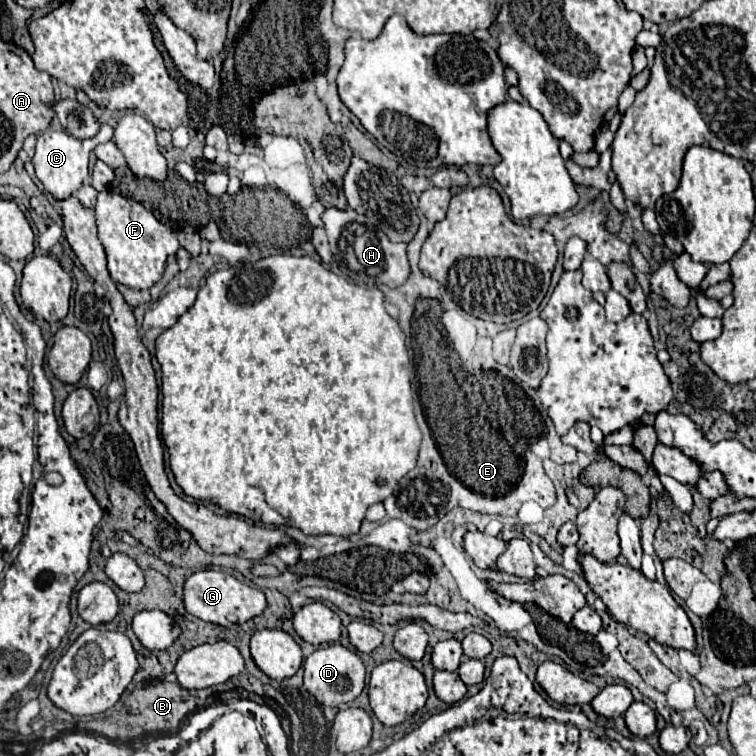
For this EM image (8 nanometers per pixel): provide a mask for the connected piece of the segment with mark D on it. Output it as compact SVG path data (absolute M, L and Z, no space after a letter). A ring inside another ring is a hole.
M330 644L330 646L322 646L318 650L314 650L306 662L304 662L304 688L324 706L330 706L330 708L338 708L340 704L350 704L356 696L362 694L364 690L364 664L360 660L360 656L348 648L344 648L342 644Z

